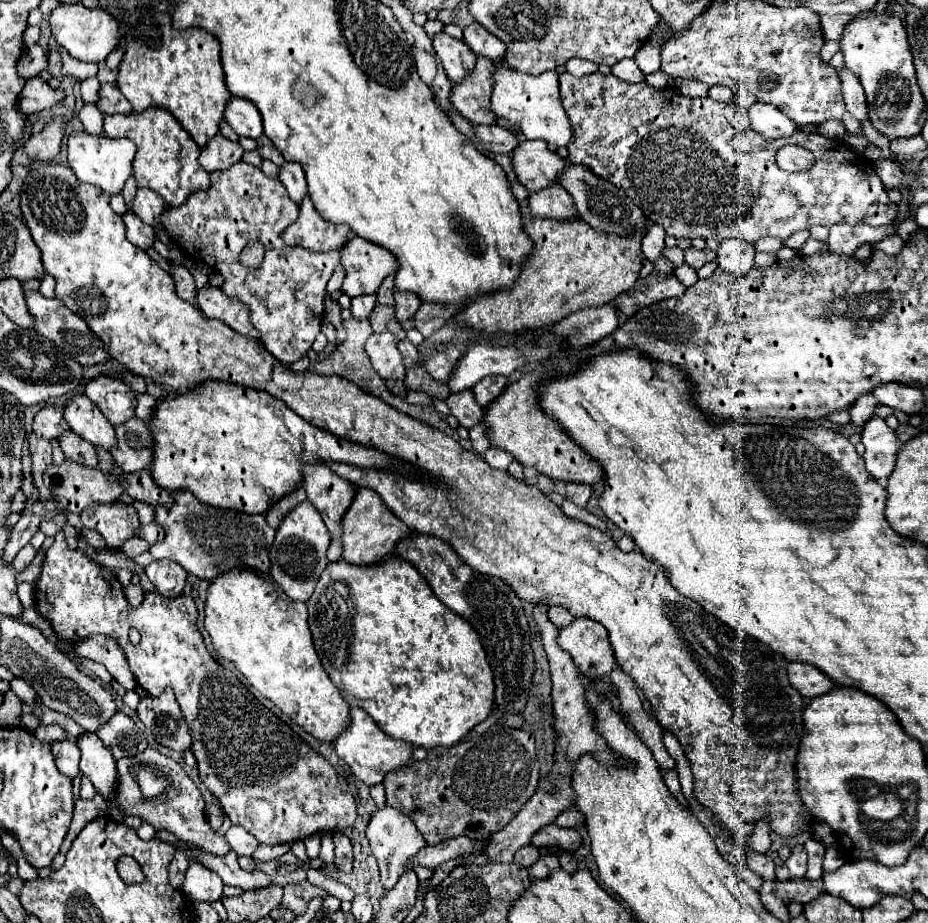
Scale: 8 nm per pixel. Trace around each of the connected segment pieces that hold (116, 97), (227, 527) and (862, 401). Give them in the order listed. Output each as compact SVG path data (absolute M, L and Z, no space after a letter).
M103 83L99 89L99 101L95 103L101 113L131 113L131 103L121 95L117 85Z
M175 491L171 509L155 505L153 523L165 533L163 543L155 543L149 553L153 559L173 559L185 567L185 571L201 577L213 579L223 569L241 567L255 569L259 573L269 573L269 549L275 531L265 523L263 515L247 515L227 509L215 509L193 497L191 491Z
M871 393L861 395L861 397L855 401L855 405L851 405L851 409L849 409L851 423L853 423L853 425L863 425L865 421L869 421L869 419L873 417L875 405L877 405L877 401L875 401L875 397L873 397Z

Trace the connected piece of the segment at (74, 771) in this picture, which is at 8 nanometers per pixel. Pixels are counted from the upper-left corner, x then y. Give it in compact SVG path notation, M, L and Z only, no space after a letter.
M69 739L55 741L55 743L51 743L51 751L55 755L55 765L63 775L67 775L71 779L79 775L79 749L77 749L77 743L73 743Z

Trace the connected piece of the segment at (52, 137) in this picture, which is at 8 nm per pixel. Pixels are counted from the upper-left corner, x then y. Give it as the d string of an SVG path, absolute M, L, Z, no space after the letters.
M51 121L41 133L31 135L27 139L27 143L23 145L23 151L31 157L31 159L41 159L41 161L51 161L61 147L61 139L63 139L63 129L65 123L59 121Z

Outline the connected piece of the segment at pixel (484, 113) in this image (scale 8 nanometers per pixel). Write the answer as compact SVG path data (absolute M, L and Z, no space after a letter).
M477 57L475 69L451 89L451 105L471 123L491 125L495 113L491 111L489 97L493 87L493 63L487 57Z

